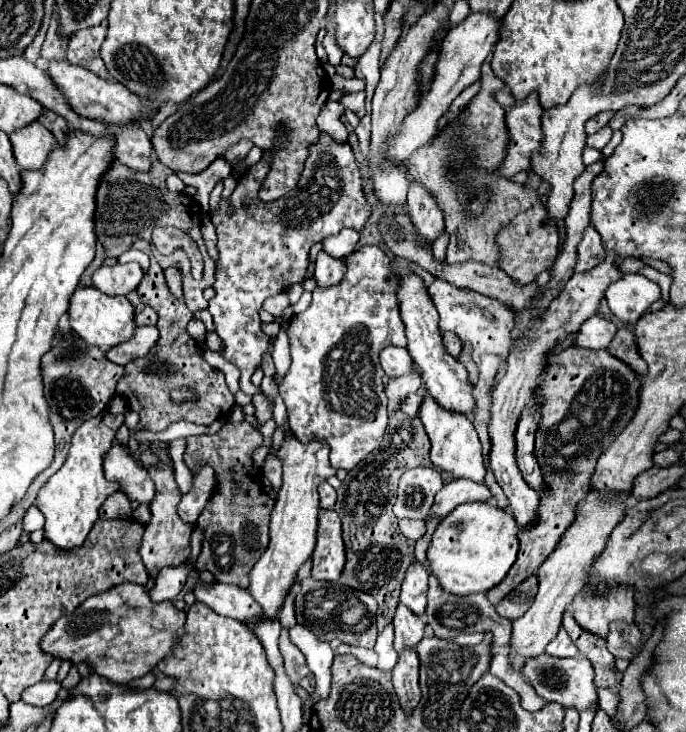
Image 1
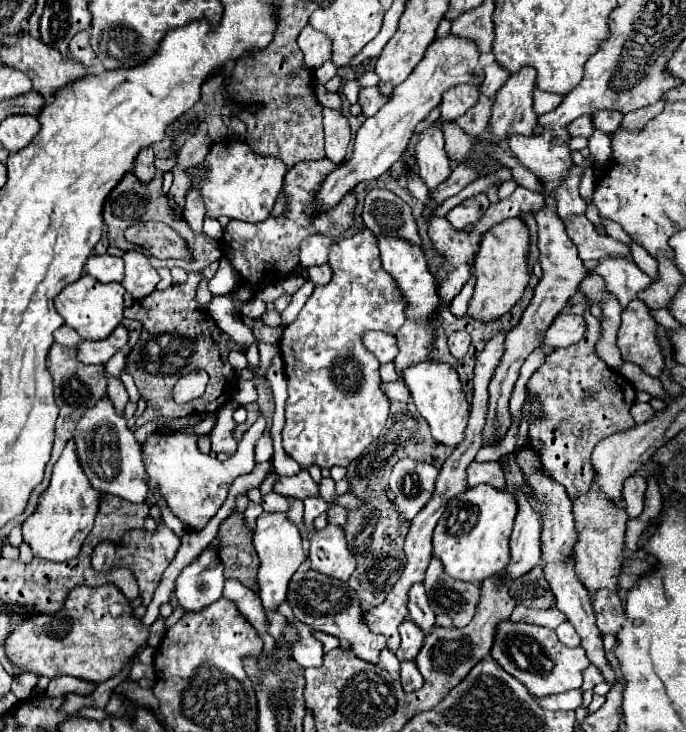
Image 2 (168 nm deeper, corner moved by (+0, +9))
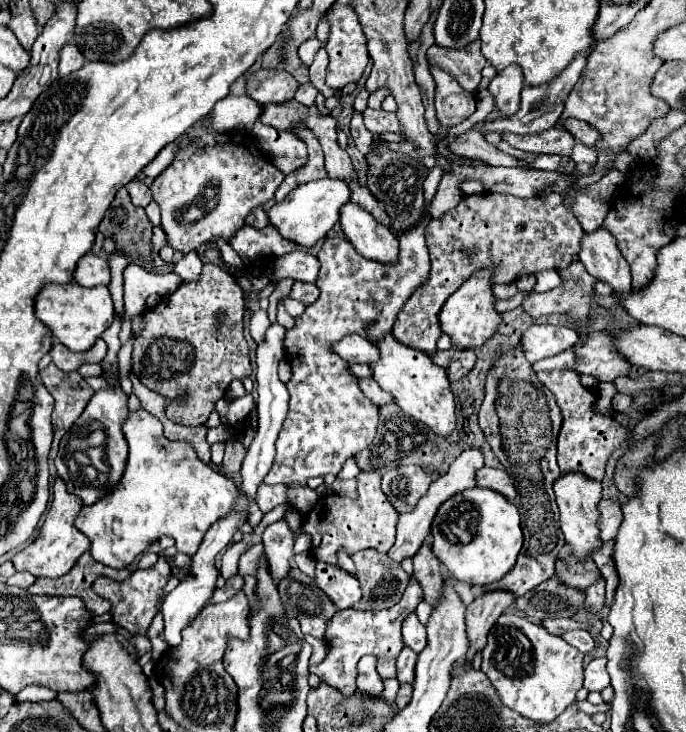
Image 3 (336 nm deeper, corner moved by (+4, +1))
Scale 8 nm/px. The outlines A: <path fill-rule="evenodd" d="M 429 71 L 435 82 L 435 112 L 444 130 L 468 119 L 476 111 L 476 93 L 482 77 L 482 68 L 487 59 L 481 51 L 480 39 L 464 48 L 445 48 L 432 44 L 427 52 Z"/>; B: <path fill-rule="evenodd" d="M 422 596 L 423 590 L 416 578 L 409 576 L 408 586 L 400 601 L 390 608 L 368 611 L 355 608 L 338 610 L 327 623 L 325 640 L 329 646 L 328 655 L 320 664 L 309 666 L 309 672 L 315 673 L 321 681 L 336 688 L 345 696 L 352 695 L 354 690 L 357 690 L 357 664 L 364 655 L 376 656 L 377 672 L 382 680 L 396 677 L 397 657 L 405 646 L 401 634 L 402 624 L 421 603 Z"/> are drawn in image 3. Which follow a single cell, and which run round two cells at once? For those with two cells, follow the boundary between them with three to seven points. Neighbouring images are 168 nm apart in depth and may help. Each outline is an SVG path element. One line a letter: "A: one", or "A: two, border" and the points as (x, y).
A: two, border (429, 66), (431, 64), (438, 66), (465, 90), (475, 95)
B: one

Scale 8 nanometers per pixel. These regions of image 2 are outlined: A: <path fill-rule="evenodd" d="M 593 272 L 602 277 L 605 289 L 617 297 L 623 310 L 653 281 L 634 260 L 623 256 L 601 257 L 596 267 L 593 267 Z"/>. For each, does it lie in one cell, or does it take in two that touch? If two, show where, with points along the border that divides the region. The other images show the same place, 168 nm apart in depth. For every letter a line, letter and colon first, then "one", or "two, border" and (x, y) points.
A: one

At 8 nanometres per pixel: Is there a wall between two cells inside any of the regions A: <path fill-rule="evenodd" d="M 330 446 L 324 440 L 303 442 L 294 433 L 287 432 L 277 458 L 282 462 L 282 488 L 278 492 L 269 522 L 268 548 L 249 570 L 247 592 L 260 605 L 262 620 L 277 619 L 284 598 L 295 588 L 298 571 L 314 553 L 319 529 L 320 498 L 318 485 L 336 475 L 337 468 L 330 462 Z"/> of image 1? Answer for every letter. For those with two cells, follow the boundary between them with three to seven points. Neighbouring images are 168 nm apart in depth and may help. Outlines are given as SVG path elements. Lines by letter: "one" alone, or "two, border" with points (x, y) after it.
A: one

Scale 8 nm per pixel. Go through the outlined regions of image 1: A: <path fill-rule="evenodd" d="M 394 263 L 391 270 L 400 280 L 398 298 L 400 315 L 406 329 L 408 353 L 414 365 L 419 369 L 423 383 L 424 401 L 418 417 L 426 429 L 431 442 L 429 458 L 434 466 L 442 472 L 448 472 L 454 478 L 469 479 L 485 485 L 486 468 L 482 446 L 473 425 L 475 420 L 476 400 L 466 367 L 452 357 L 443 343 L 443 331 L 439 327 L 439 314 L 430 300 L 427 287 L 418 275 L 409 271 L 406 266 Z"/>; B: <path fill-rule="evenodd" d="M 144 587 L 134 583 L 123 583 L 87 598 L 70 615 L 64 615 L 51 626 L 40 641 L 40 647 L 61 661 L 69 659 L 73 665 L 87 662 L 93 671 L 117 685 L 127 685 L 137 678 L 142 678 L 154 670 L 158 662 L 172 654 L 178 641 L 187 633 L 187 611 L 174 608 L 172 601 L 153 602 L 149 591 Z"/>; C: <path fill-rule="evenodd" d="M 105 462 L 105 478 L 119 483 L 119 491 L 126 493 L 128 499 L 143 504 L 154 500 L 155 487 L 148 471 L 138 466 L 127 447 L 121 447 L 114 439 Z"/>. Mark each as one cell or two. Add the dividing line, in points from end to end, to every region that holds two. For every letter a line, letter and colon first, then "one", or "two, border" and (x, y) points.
A: two, border (423, 392), (426, 392), (442, 407), (459, 412), (472, 421)
B: one
C: one

